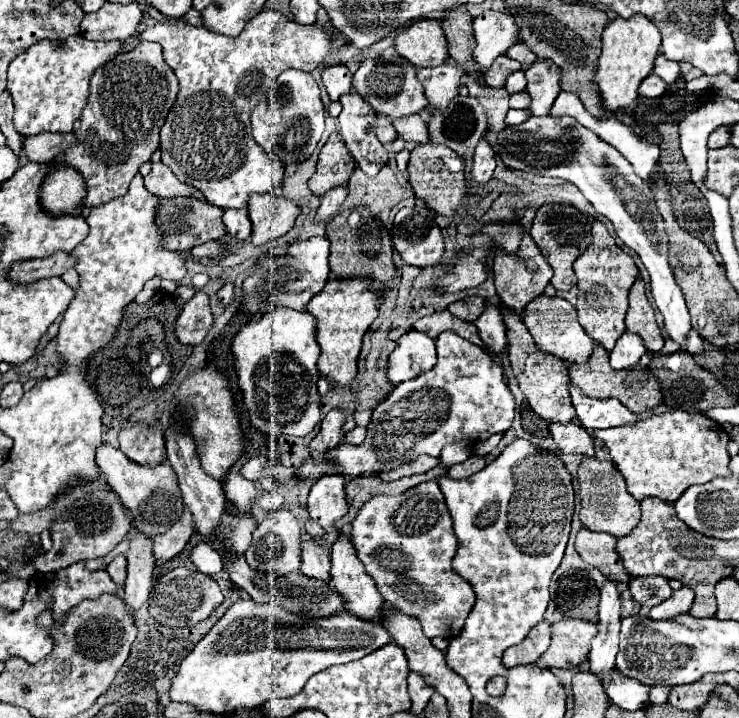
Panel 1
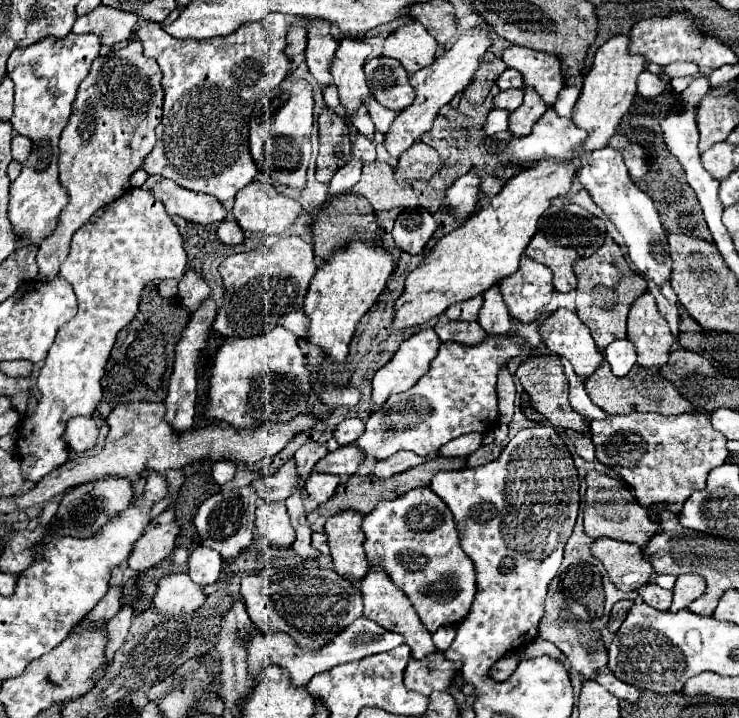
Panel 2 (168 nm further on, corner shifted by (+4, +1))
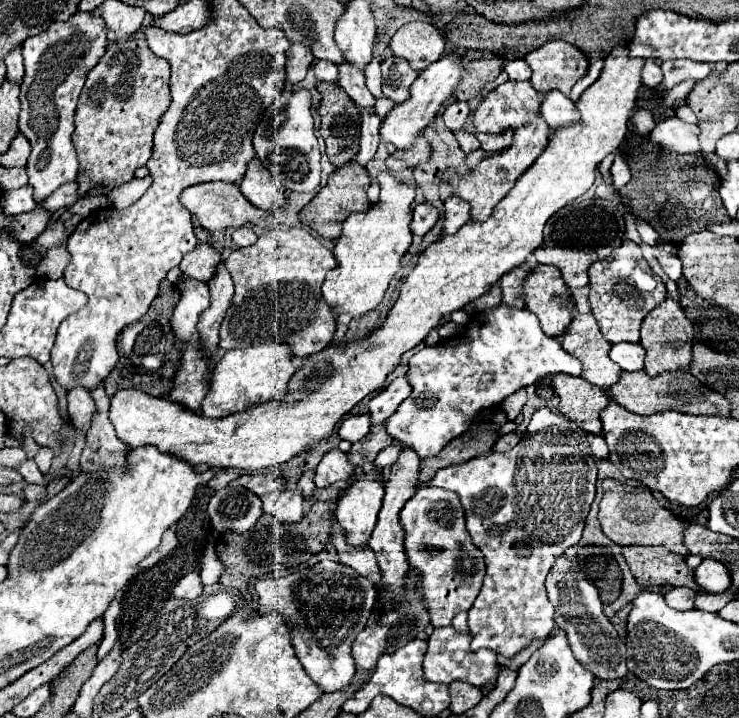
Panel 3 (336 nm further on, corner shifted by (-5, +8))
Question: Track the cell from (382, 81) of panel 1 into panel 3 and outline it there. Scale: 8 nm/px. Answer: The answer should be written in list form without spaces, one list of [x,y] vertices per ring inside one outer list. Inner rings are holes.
[[[385,55],[381,63],[383,71],[383,91],[395,103],[403,103],[409,99],[409,87],[417,79],[417,71],[405,63],[405,59],[395,55]]]

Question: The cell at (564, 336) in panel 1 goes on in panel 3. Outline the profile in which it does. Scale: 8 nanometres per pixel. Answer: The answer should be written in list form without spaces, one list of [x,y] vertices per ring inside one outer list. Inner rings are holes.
[[[577,313],[573,317],[565,335],[561,335],[561,345],[583,363],[583,379],[601,389],[617,383],[621,369],[611,361],[611,343],[603,339],[591,313]]]

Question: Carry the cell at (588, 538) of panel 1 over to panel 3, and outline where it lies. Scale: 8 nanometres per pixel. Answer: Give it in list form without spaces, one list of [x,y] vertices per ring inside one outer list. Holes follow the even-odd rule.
[[[625,545],[621,547],[621,553],[635,581],[645,589],[673,585],[701,591],[697,589],[693,571],[687,569],[683,555],[671,553],[665,547],[645,547],[645,545]]]

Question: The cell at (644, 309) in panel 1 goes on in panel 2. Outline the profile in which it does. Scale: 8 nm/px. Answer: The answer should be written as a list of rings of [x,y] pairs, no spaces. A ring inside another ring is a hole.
[[[650,292],[642,294],[630,308],[628,340],[636,346],[640,366],[660,368],[668,362],[674,336]]]

